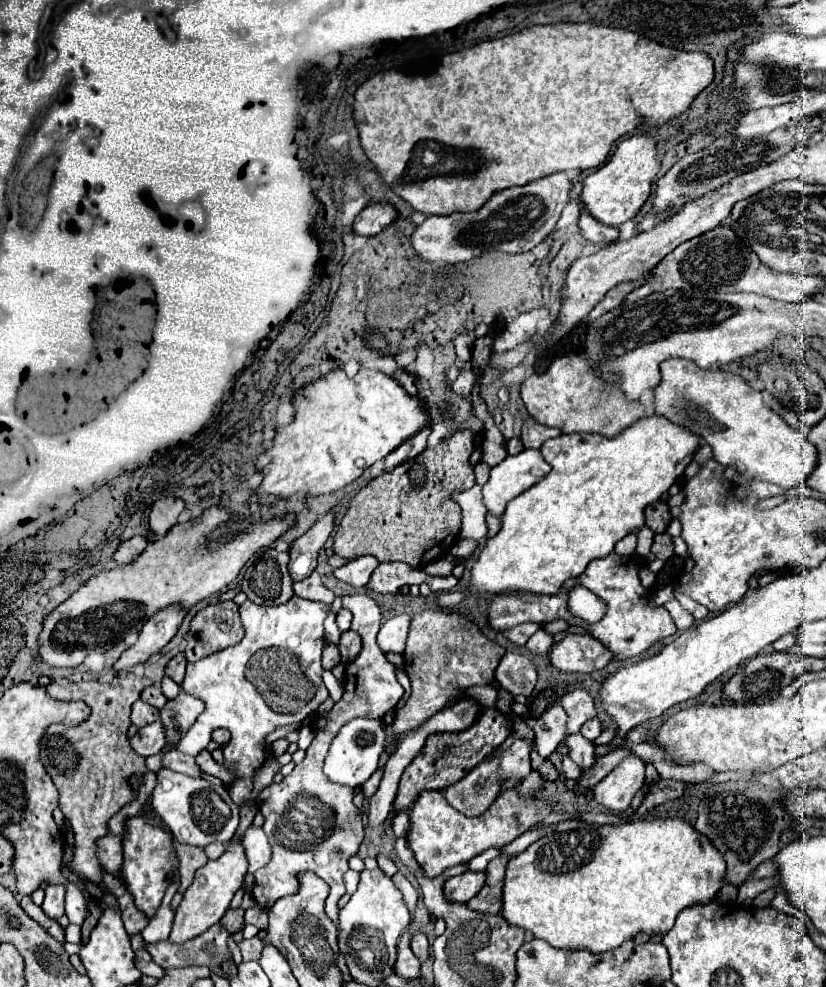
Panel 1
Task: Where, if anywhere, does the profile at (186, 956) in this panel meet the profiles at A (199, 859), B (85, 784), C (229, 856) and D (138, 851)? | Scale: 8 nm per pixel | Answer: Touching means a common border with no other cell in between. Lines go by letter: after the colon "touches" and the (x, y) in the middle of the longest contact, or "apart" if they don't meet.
A: apart
B: apart
C: touches (192, 937)
D: apart

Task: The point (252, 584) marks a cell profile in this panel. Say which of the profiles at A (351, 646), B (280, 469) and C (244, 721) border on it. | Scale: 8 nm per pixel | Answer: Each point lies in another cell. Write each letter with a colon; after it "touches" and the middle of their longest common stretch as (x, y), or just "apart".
A: apart
B: apart
C: touches (269, 606)

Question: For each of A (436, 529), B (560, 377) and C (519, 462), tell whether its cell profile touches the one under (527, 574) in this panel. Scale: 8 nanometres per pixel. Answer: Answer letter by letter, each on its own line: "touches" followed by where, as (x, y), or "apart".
A: apart
B: touches (602, 433)
C: touches (531, 485)

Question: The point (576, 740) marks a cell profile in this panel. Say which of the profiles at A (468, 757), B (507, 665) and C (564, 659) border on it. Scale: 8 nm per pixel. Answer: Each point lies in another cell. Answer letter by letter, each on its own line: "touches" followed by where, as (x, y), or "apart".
A: apart
B: apart
C: apart

